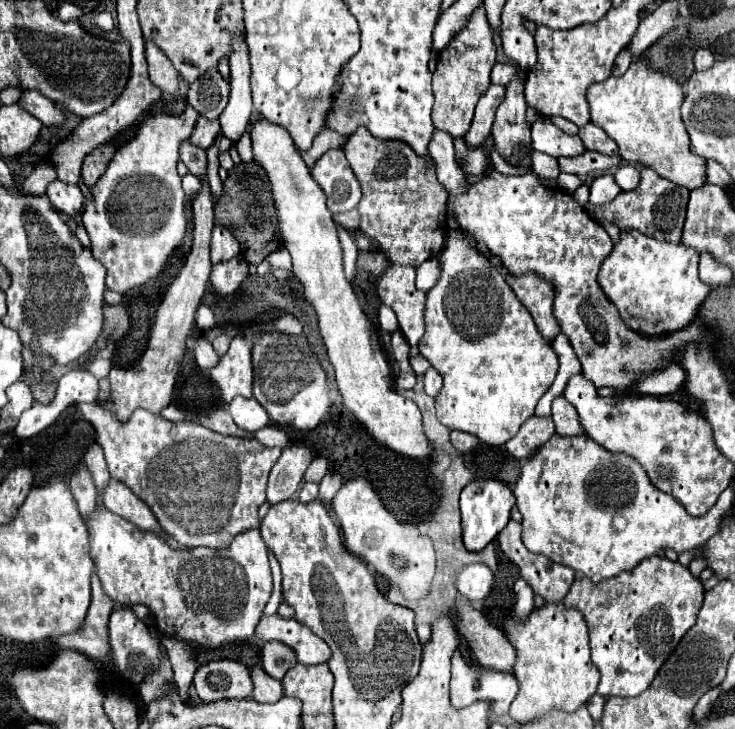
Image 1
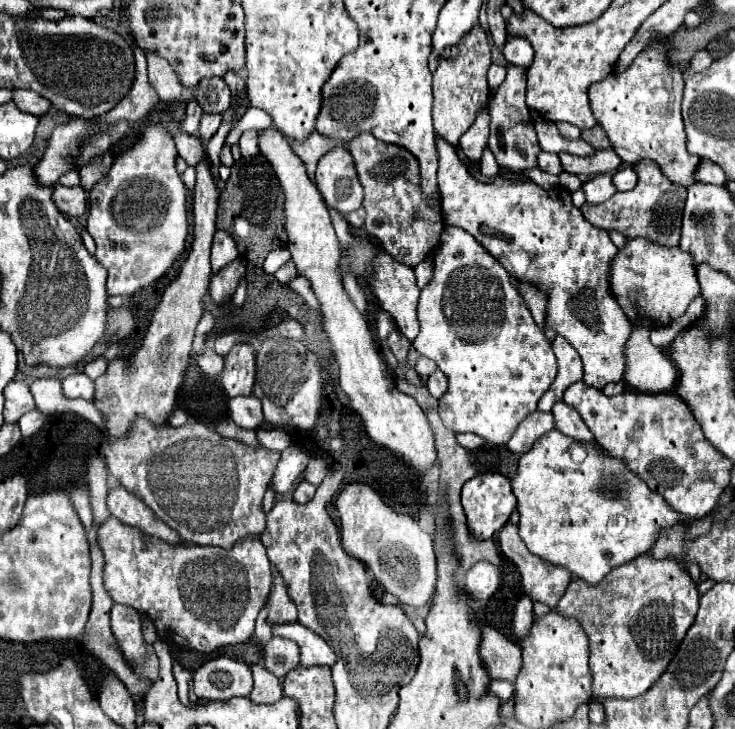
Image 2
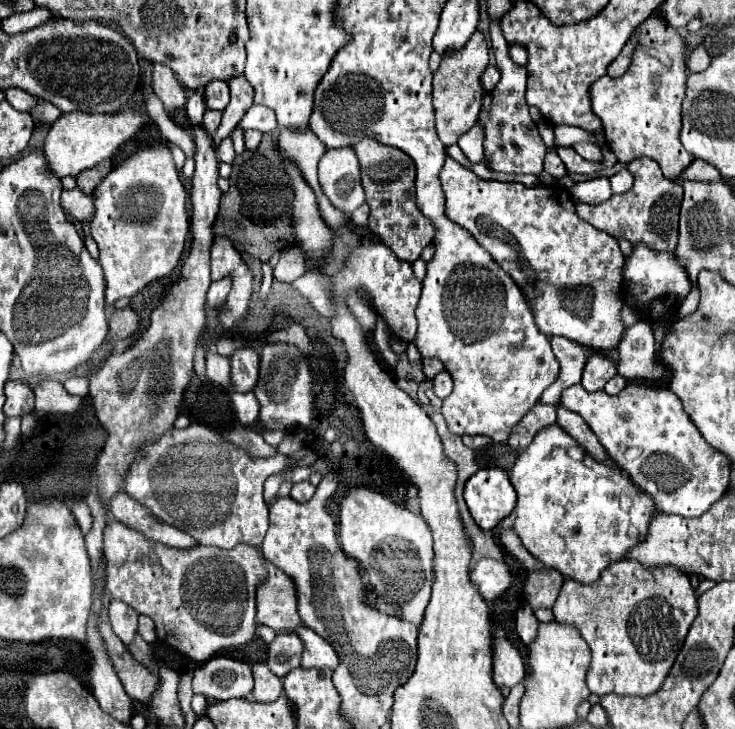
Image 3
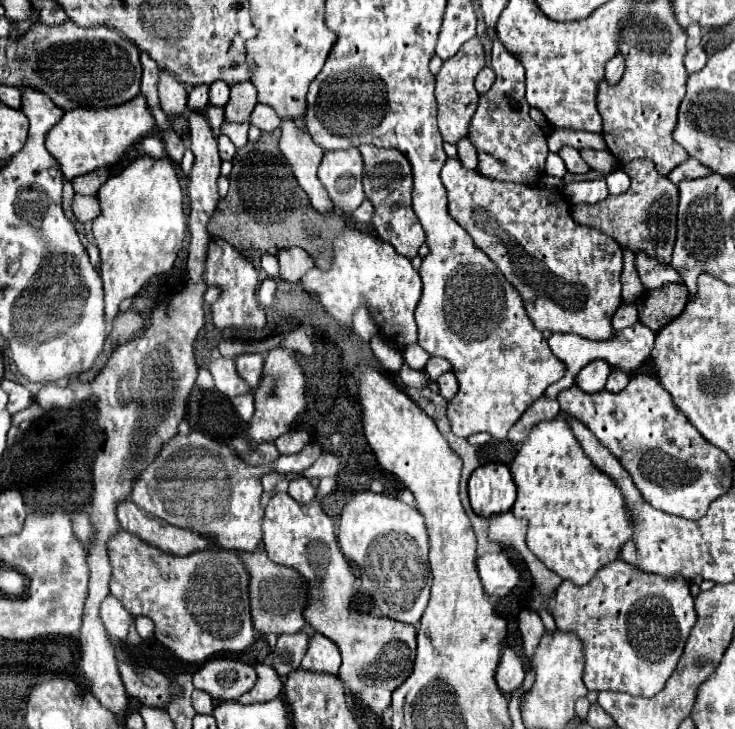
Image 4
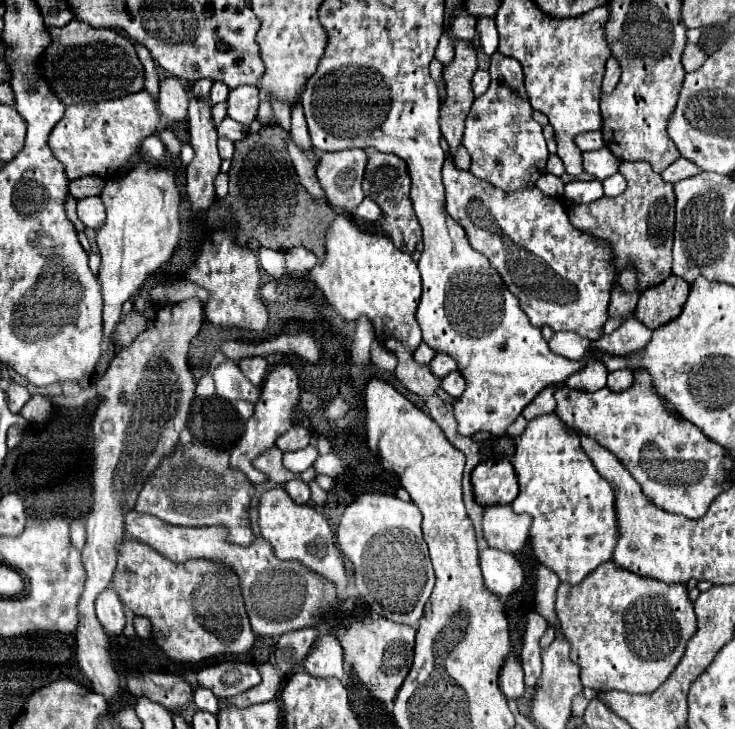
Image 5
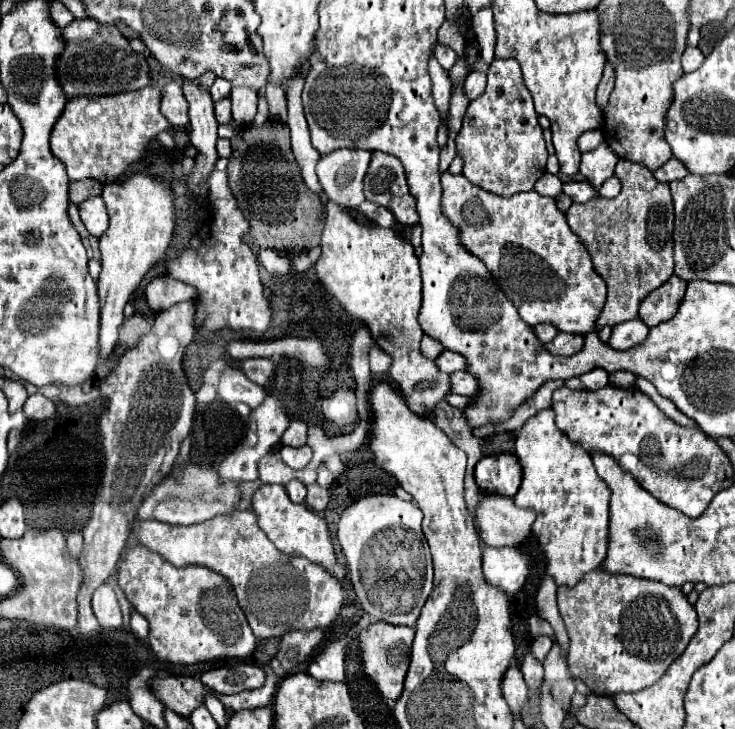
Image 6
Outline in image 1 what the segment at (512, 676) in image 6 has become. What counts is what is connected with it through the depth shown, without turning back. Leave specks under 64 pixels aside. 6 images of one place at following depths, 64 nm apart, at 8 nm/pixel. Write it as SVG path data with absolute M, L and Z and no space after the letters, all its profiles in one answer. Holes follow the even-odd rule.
M460 600L454 606L454 612L458 616L458 628L468 640L476 662L484 668L512 674L516 664L516 650L504 632L492 626L482 612L470 606L468 600Z

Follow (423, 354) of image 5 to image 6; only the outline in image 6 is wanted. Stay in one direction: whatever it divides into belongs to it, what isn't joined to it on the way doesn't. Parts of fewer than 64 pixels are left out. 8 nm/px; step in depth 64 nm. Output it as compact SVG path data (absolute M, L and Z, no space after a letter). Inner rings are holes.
M424 334L424 338L422 338L422 346L420 346L420 350L424 352L424 356L428 356L428 358L438 358L442 352L444 352L444 346L436 340L436 338L432 338L432 336L428 336L428 334Z

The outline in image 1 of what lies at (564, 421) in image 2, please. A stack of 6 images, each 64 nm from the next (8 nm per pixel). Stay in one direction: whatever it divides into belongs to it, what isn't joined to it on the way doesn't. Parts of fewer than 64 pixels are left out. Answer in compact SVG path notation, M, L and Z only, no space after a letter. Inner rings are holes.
M562 396L552 402L552 420L560 436L586 436L584 428L580 426L578 412Z

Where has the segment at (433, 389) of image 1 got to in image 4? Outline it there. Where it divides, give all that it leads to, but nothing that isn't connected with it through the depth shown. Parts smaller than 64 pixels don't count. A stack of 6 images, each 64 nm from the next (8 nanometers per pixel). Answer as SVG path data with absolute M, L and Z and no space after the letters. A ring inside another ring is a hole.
M448 372L444 376L438 378L438 386L440 386L440 394L446 398L446 400L452 400L458 392L458 378L454 376L454 372Z

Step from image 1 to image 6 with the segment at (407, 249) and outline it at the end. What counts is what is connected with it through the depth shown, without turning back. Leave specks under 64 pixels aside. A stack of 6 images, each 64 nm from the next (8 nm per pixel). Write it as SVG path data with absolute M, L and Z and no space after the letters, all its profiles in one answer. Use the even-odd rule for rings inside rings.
M372 152L372 162L364 178L366 200L388 208L404 226L418 222L416 198L412 198L400 160L384 152Z

